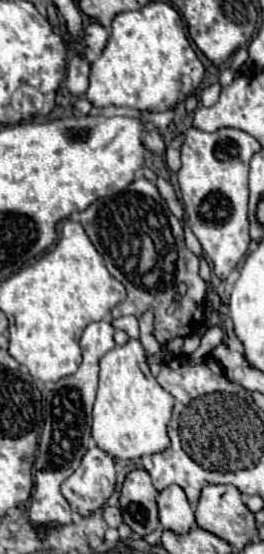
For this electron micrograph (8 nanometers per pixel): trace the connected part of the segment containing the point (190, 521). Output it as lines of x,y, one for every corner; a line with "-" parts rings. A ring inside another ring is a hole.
170,484
158,494
160,522
172,532
188,532
196,524
194,508
186,498
186,492
178,484

